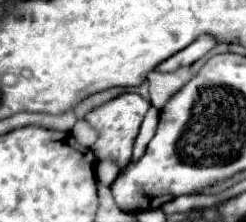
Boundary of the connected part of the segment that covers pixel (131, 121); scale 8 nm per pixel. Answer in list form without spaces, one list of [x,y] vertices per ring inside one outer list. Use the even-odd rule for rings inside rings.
[[[124,93],[108,103],[104,103],[102,107],[90,111],[86,115],[86,121],[92,125],[92,129],[98,133],[98,141],[90,147],[96,155],[98,161],[104,161],[104,159],[116,159],[116,165],[120,167],[120,171],[130,163],[130,157],[132,157],[132,145],[134,145],[134,139],[138,135],[138,129],[140,129],[140,123],[148,111],[150,103],[146,99],[142,99],[140,95],[136,93]]]

